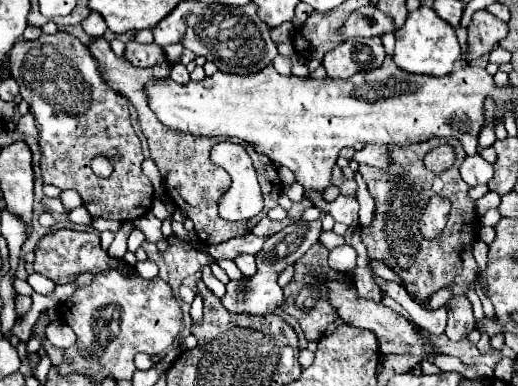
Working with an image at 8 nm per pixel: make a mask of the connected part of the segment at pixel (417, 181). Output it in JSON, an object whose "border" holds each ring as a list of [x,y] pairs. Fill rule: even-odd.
{"border":[[[433,137],[425,143],[405,145],[393,149],[388,146],[392,157],[391,169],[385,173],[381,169],[359,165],[359,173],[363,175],[363,181],[367,183],[367,189],[371,197],[375,199],[375,217],[369,229],[363,229],[363,243],[367,245],[371,259],[383,259],[405,283],[405,289],[415,295],[419,301],[429,299],[437,289],[451,287],[455,295],[463,295],[467,285],[473,283],[477,277],[477,263],[471,255],[471,243],[477,239],[477,211],[475,201],[469,199],[467,191],[469,185],[463,183],[459,175],[459,165],[465,157],[465,151],[457,139],[441,139]],[[439,145],[451,145],[457,153],[457,159],[453,167],[449,167],[443,173],[431,173],[423,165],[423,157],[439,147]],[[431,195],[443,195],[451,202],[450,219],[443,229],[443,233],[429,241],[425,239],[417,229],[417,219],[421,217],[427,201]]]}

